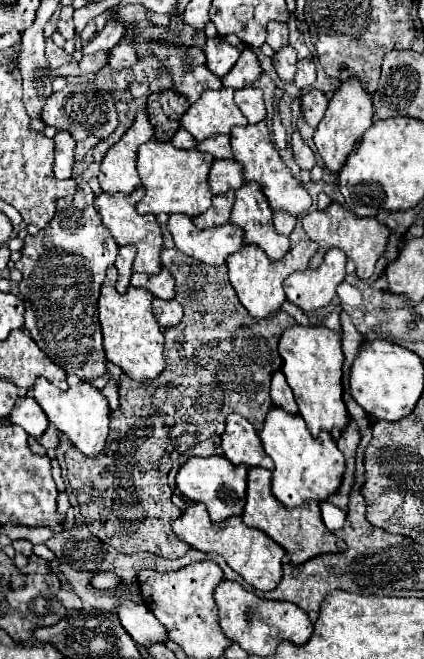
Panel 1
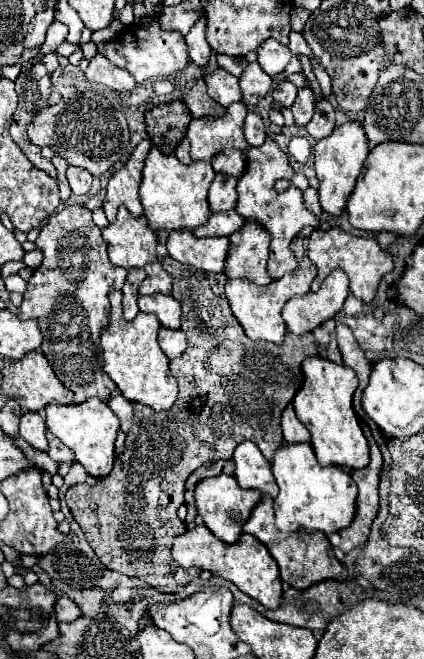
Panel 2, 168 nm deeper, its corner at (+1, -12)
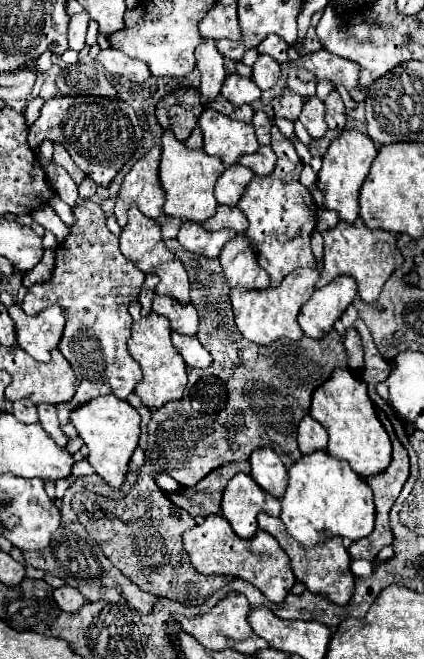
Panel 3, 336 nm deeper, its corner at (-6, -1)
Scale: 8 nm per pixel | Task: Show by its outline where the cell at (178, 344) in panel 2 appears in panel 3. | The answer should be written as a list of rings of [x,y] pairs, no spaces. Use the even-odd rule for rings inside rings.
[[[173,333],[173,345],[175,349],[183,355],[185,363],[189,367],[197,367],[197,369],[207,369],[213,361],[213,357],[203,349],[203,345],[199,343],[197,337],[187,337],[187,335],[179,335]]]

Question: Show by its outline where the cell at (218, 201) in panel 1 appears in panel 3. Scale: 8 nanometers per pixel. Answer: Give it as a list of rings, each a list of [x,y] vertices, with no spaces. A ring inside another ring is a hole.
[[[217,205],[217,213],[201,223],[207,231],[221,231],[221,229],[233,229],[235,233],[243,233],[247,229],[247,219],[237,207]]]

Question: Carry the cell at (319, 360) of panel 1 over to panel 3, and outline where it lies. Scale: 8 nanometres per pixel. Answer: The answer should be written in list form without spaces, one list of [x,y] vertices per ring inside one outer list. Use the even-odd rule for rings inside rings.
[[[335,369],[331,379],[323,383],[313,393],[311,413],[315,421],[319,421],[329,433],[327,453],[337,459],[349,461],[351,469],[359,477],[371,477],[375,473],[383,473],[387,465],[391,465],[391,441],[381,421],[377,419],[373,401],[367,393],[367,385],[353,377],[349,369]]]

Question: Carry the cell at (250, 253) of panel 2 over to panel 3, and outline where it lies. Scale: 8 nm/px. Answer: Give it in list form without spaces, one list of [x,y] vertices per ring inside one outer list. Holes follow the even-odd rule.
[[[237,235],[219,253],[219,263],[225,273],[229,289],[267,289],[269,277],[257,263],[257,255],[251,245],[245,243],[245,235]]]

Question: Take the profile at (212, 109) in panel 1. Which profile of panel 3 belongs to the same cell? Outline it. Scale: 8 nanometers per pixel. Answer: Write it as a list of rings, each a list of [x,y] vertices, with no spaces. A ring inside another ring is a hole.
[[[211,107],[203,111],[199,127],[205,139],[203,149],[209,155],[221,157],[227,167],[235,165],[239,157],[255,153],[259,149],[253,125],[247,125],[243,121],[233,121]]]

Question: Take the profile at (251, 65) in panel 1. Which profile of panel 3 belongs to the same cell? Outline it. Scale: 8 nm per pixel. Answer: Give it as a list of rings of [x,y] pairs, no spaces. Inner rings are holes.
[[[259,55],[259,59],[253,65],[253,83],[257,83],[259,89],[267,91],[277,83],[279,75],[281,75],[279,63],[267,55]]]

